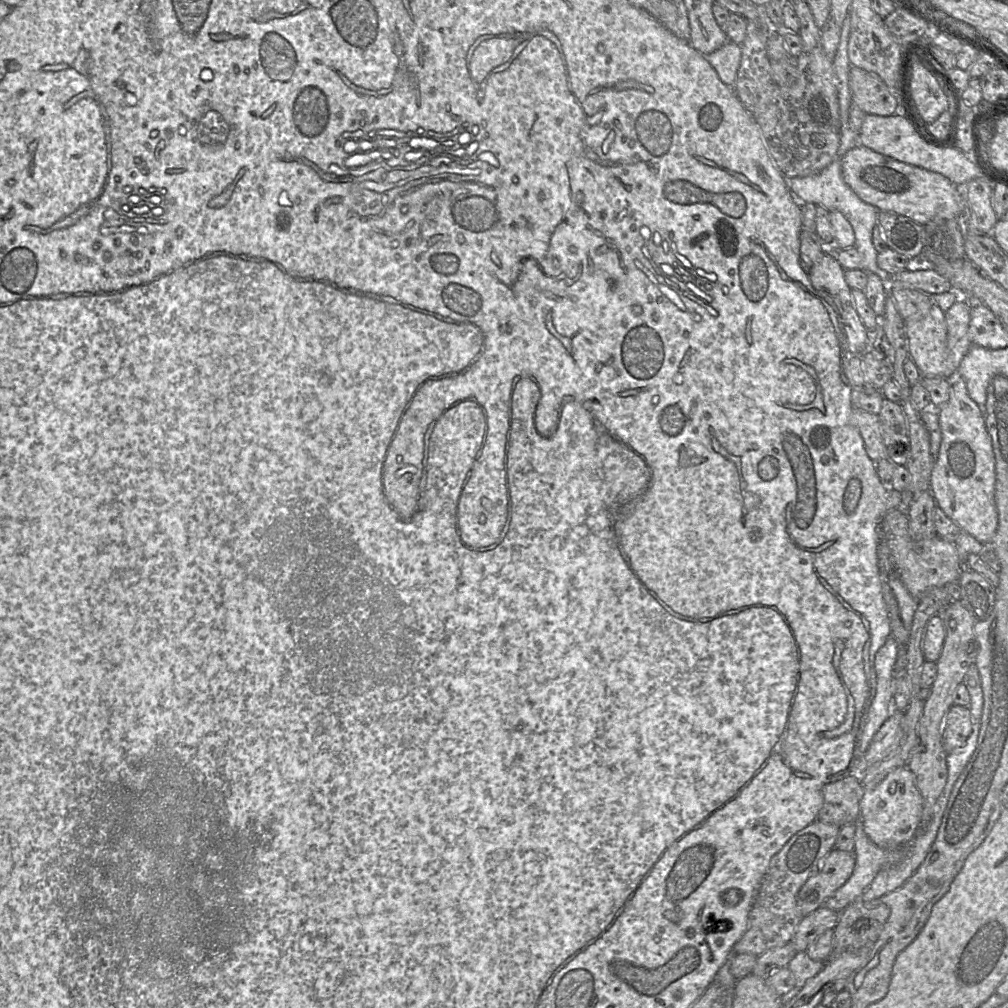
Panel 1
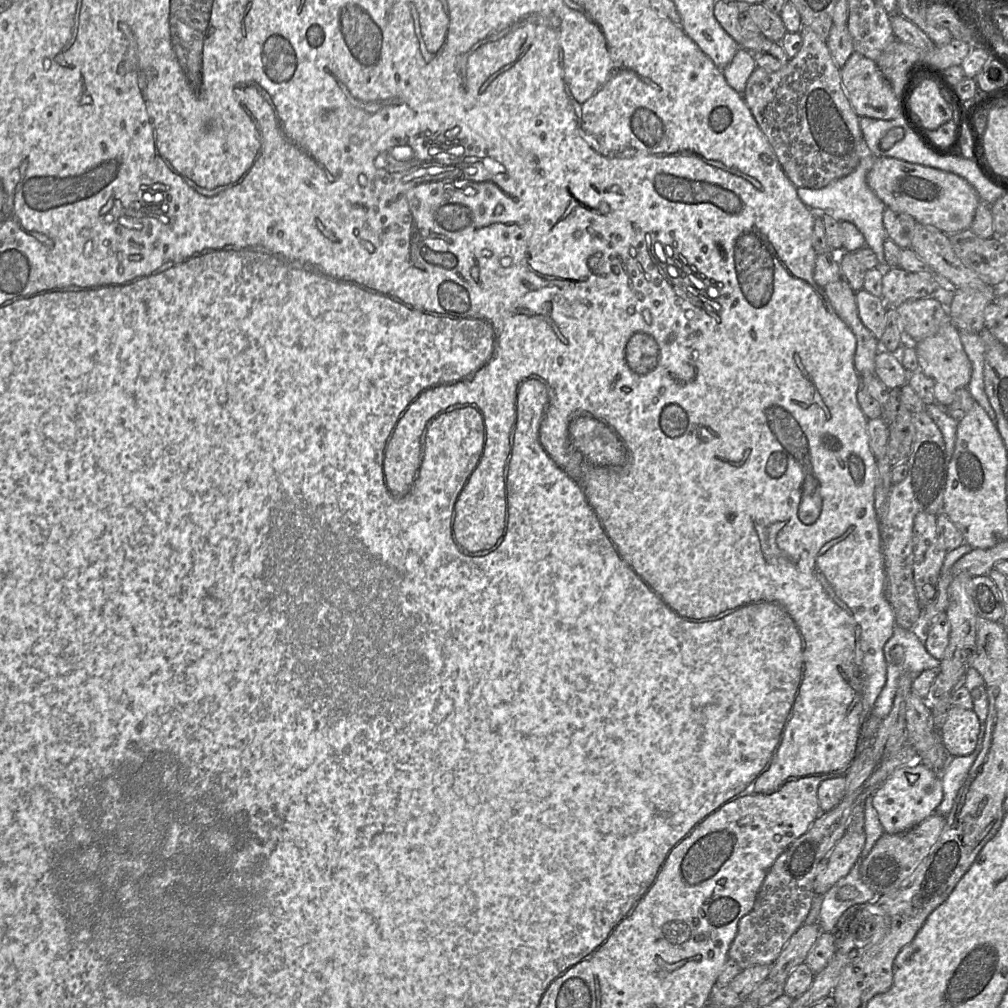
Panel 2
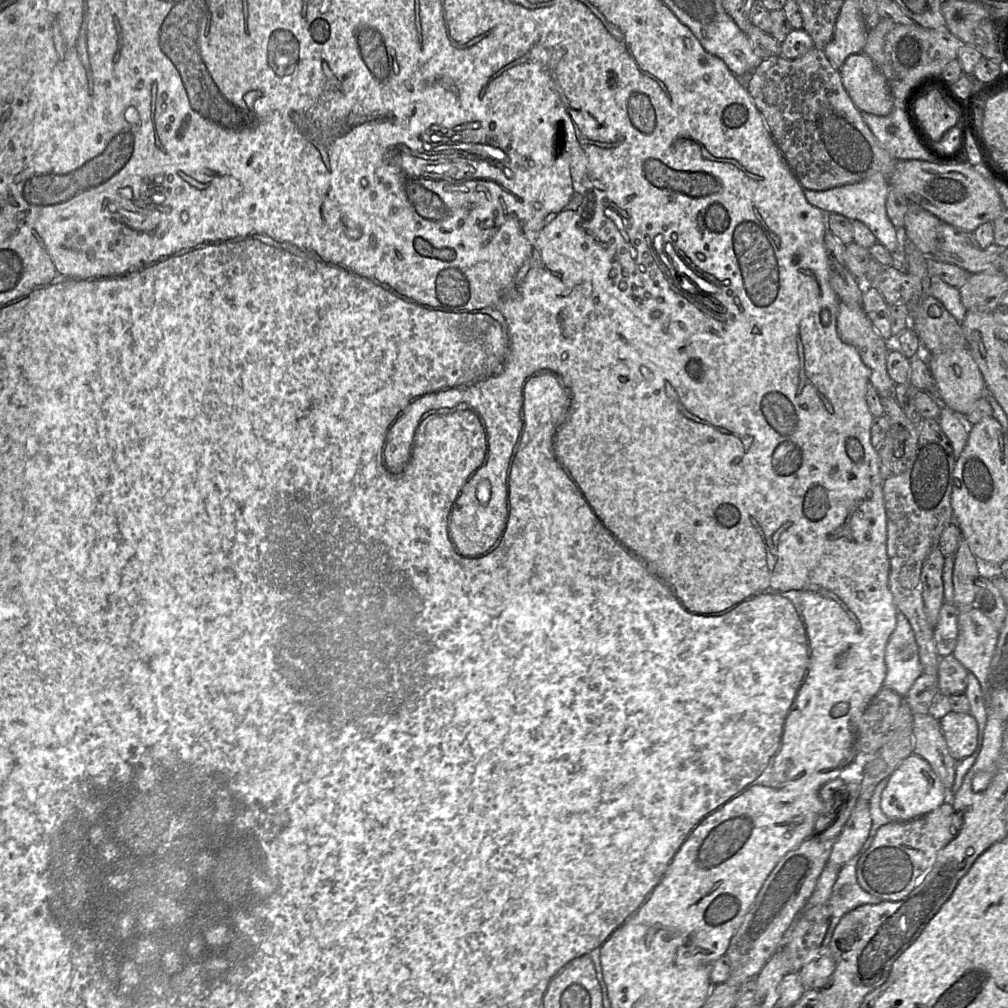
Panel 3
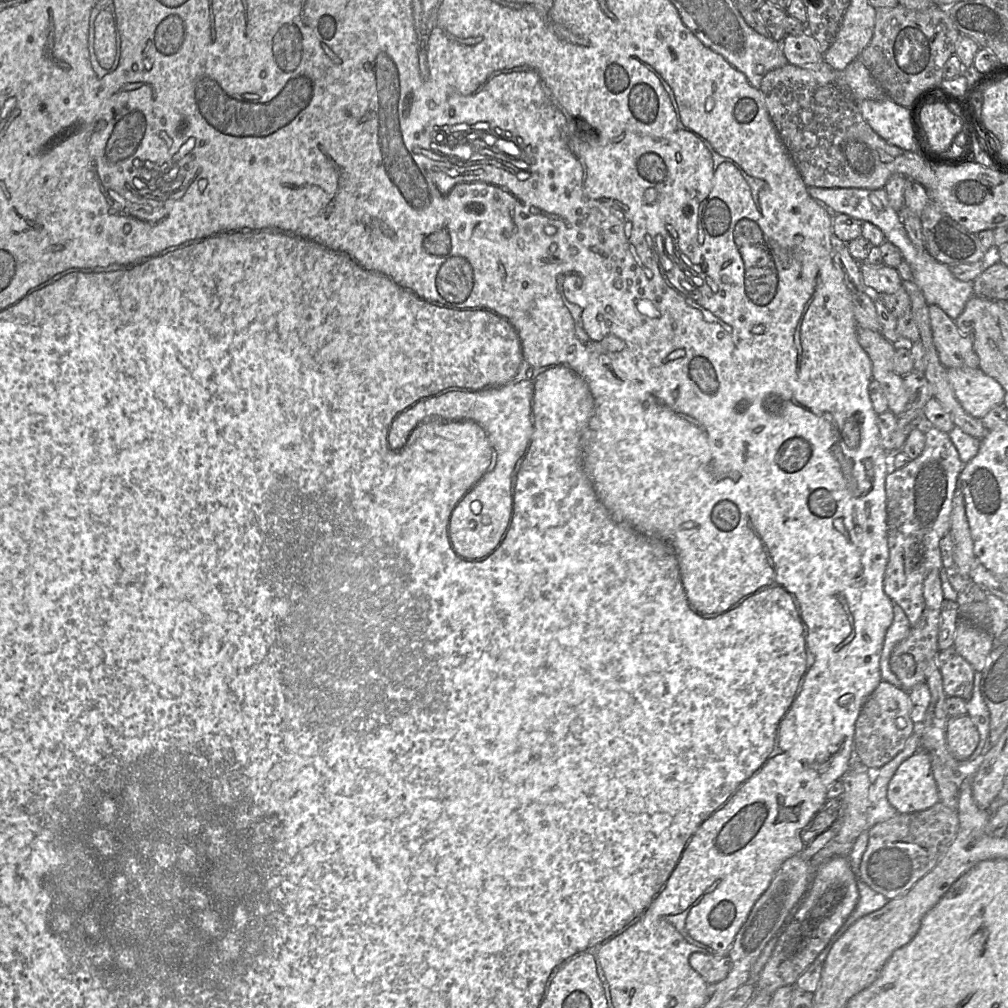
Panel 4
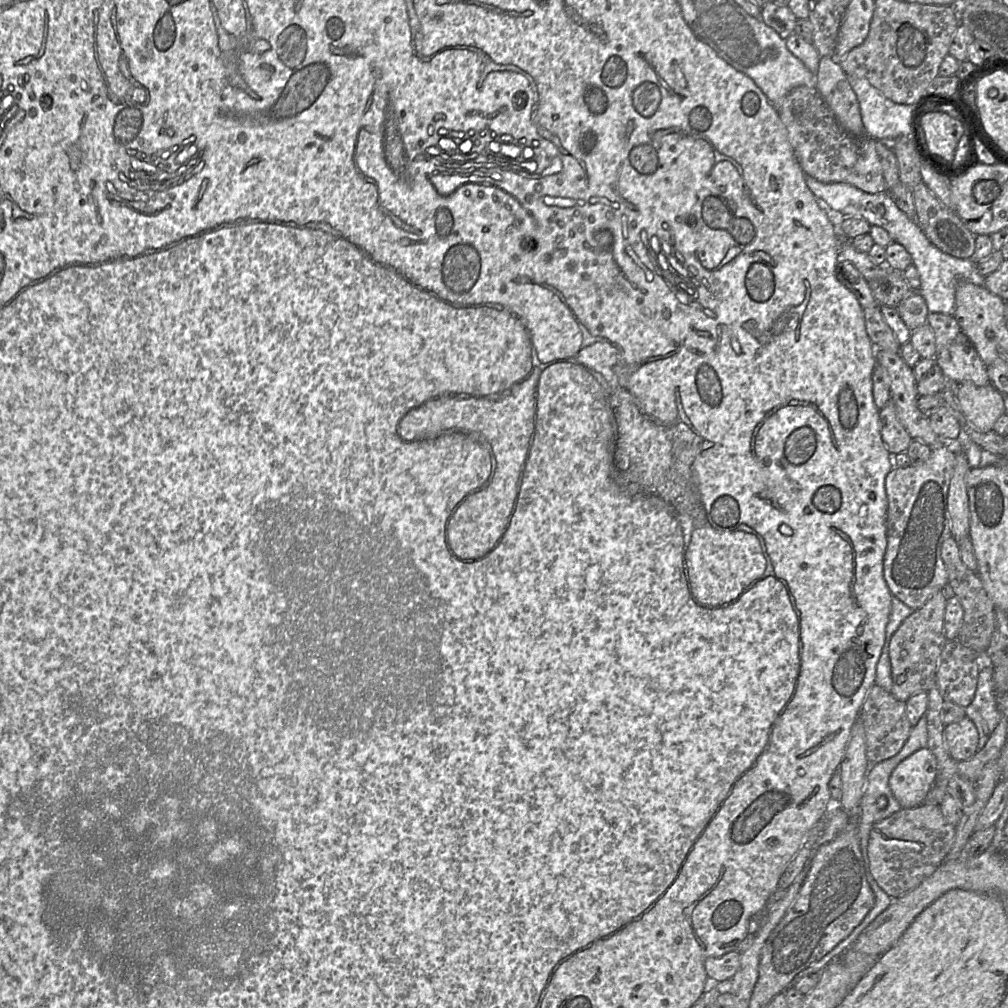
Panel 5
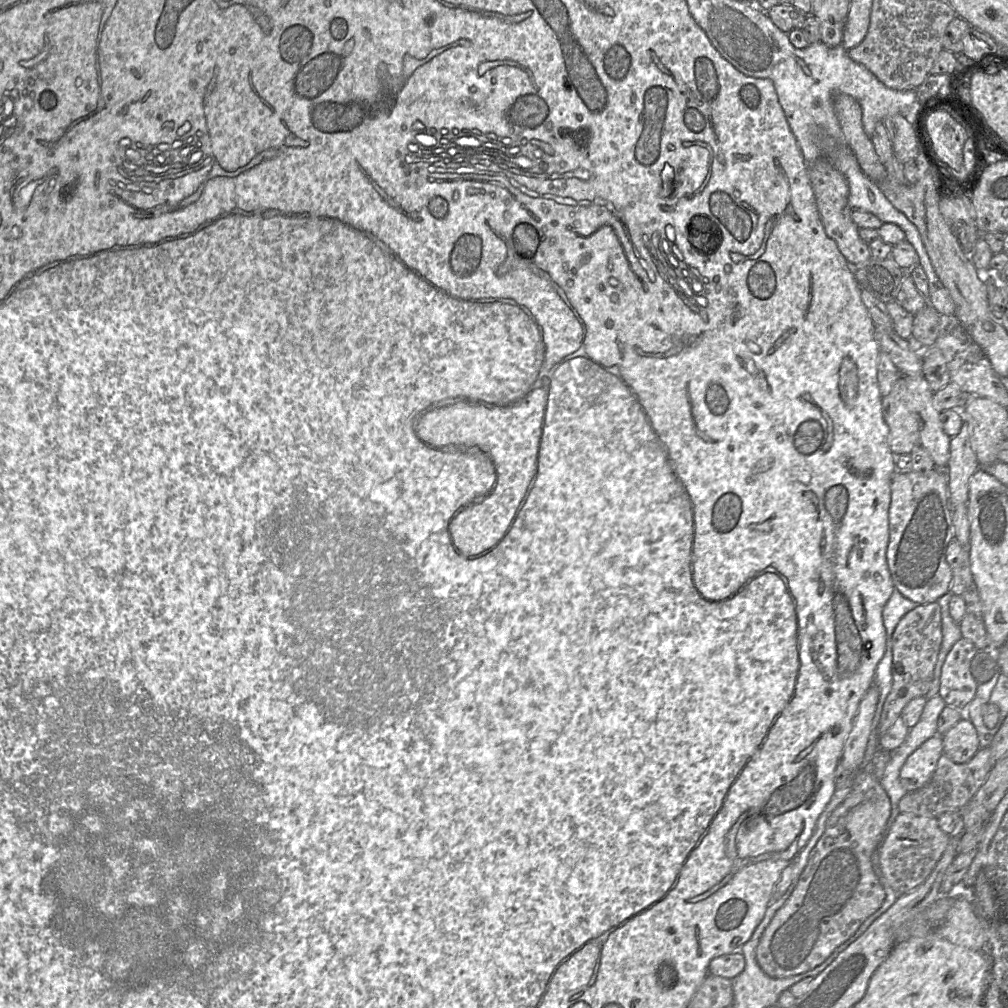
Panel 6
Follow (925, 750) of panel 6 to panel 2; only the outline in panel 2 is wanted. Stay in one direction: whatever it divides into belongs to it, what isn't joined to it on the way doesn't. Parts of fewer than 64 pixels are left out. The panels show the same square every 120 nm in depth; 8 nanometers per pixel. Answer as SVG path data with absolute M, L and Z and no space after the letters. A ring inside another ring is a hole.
M920 761L897 768L872 796L872 805L877 811L885 833L897 834L917 826L936 812L943 799L943 788L939 773Z

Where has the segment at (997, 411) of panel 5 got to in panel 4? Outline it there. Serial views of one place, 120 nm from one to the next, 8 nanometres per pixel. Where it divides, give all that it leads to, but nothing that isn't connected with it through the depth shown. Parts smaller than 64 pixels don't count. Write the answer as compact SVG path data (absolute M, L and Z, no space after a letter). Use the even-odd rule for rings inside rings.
M947 368L947 374L953 393L966 411L974 418L983 418L991 409L1003 404L1004 390L993 378L978 368Z

